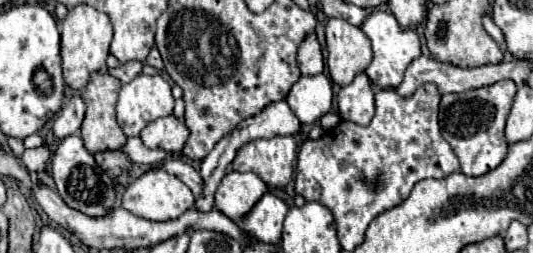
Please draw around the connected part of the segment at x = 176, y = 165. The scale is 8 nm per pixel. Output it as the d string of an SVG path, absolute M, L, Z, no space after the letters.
M177 158L177 160L167 160L167 162L159 164L159 168L163 168L165 172L169 172L169 174L173 174L173 176L177 176L183 184L189 186L189 190L191 190L195 196L201 194L201 190L203 190L203 180L201 180L199 172L197 172L187 160L179 160L179 158Z

